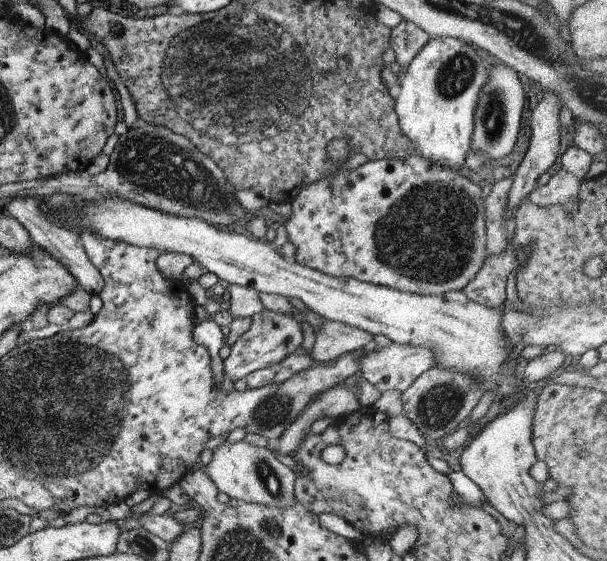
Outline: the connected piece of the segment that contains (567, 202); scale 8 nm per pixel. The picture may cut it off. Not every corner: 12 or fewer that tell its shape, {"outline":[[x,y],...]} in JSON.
{"outline":[[559,167],[526,199],[537,206],[579,207],[582,179]]}

